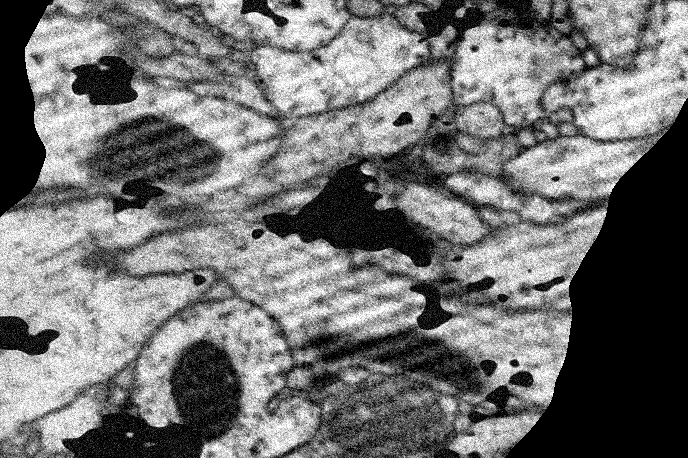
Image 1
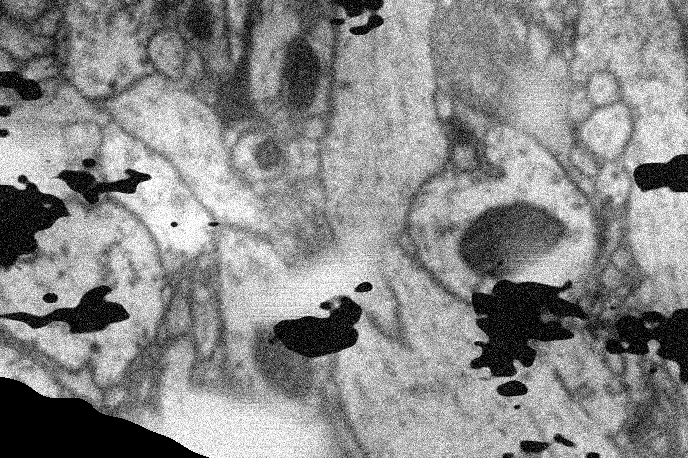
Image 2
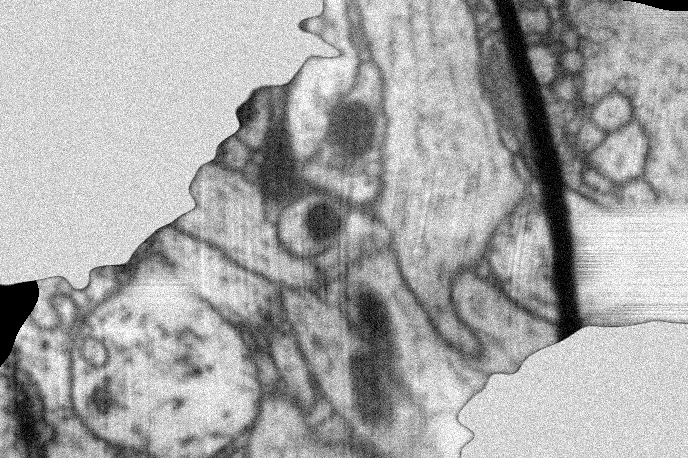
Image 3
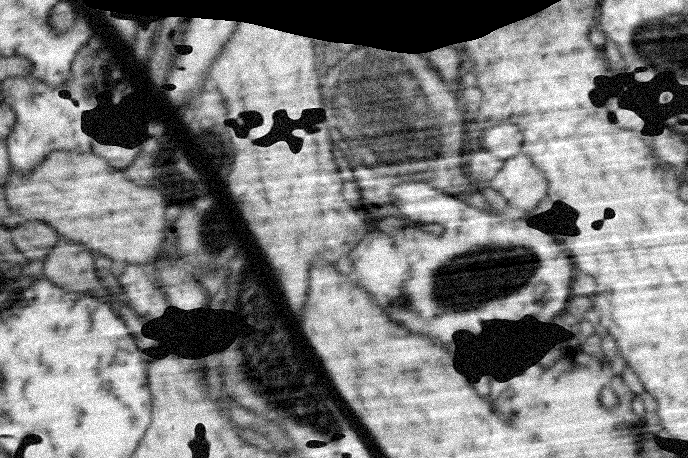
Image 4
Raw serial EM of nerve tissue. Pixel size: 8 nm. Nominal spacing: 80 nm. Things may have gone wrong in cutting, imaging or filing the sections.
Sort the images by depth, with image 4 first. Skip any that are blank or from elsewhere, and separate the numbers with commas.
4, 3, 2, 1

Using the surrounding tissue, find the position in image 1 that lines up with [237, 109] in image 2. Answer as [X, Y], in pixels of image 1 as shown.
[407, 168]

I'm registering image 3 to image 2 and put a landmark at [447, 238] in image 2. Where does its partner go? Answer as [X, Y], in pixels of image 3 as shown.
[530, 272]

